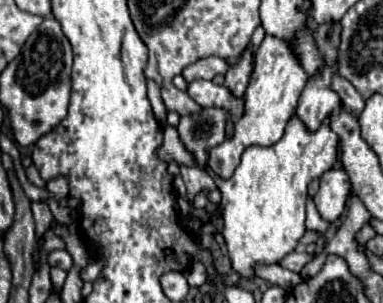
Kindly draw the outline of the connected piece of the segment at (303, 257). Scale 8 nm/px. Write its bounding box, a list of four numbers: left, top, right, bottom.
[281,251,313,273]

